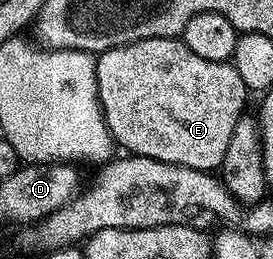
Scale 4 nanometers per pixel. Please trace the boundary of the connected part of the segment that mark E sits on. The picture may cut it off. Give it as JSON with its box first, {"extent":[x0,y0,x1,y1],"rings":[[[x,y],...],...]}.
{"extent":[96,36,250,172],"rings":[[[167,36],[139,40],[126,46],[107,48],[96,56],[96,86],[104,121],[113,141],[133,156],[154,158],[158,162],[212,172],[226,158],[226,145],[238,118],[245,115],[244,103],[250,99],[248,87],[231,62],[210,62],[194,54],[183,39]]]}

